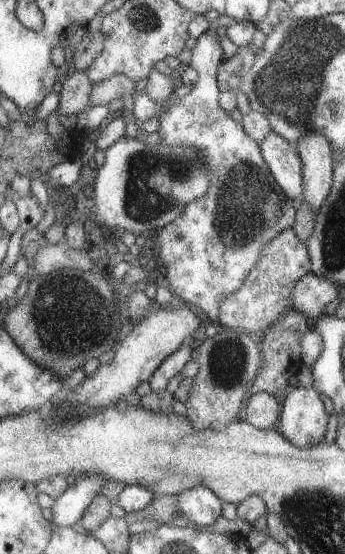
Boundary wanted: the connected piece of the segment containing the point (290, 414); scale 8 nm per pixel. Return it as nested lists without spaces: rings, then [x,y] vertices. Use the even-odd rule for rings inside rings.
[[[289,388],[279,400],[275,431],[295,447],[311,447],[323,441],[329,421],[319,394],[313,388]]]

